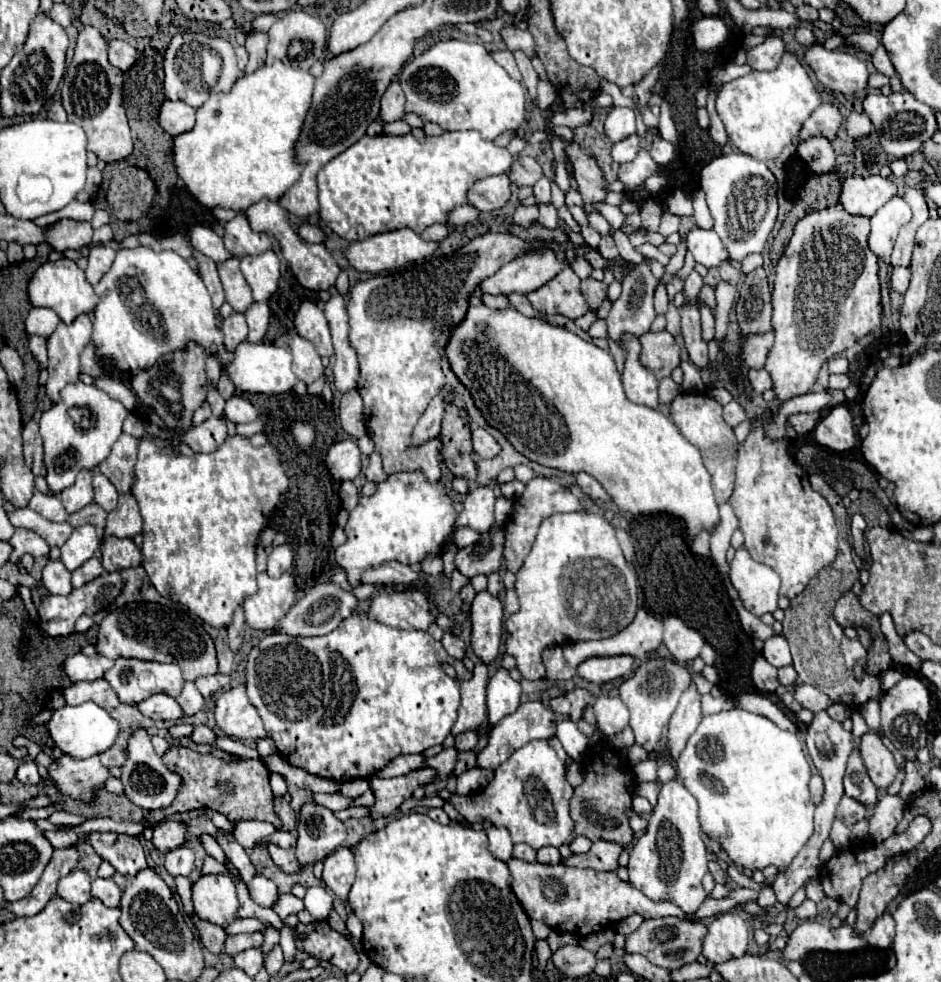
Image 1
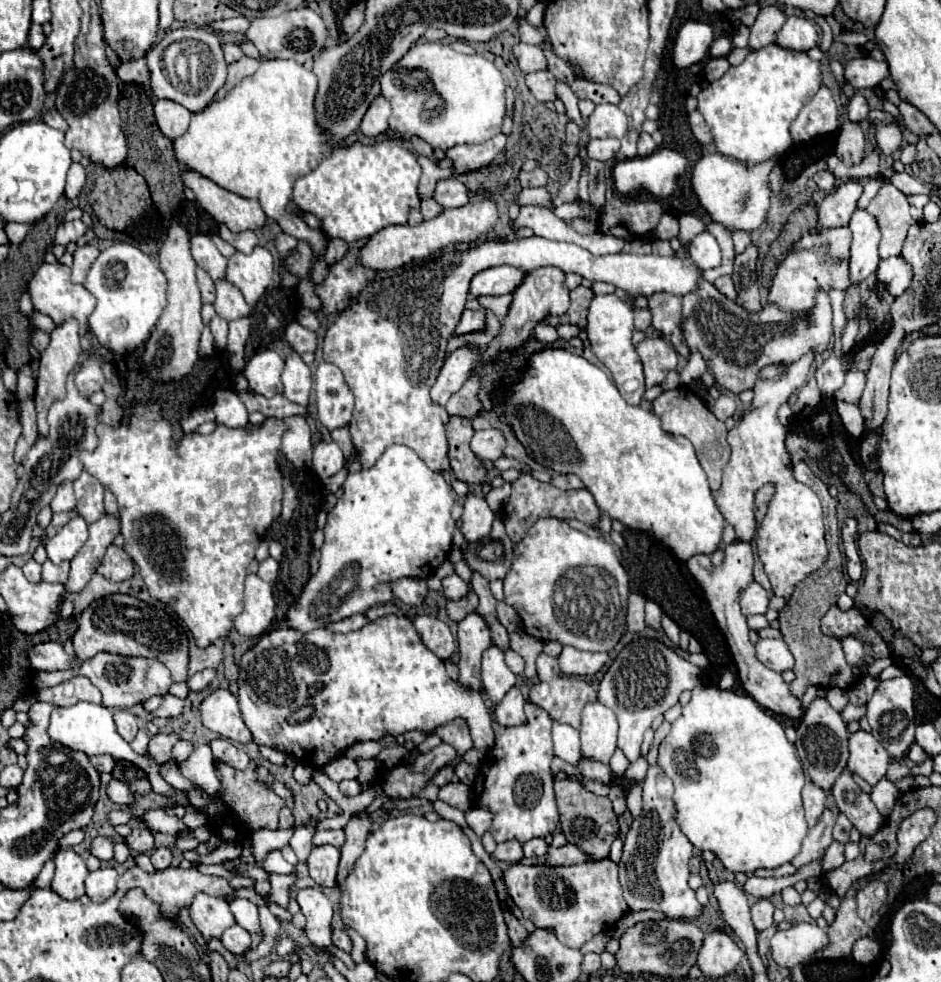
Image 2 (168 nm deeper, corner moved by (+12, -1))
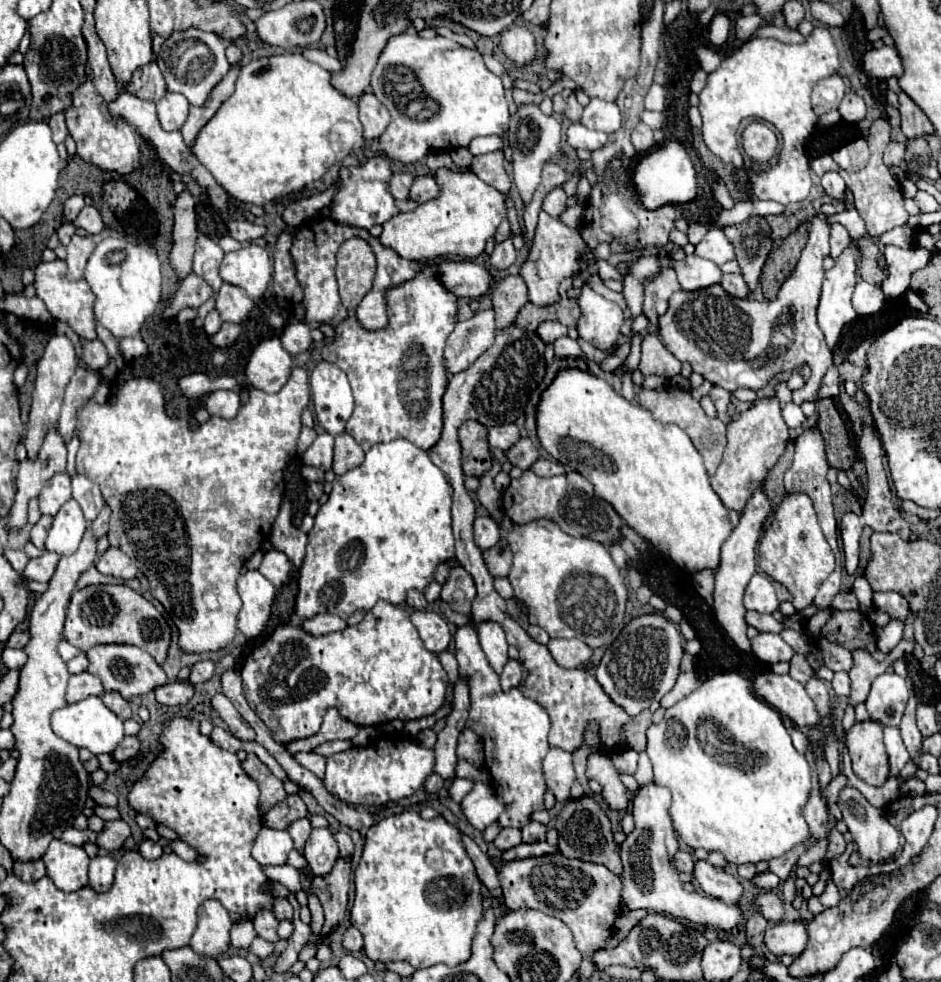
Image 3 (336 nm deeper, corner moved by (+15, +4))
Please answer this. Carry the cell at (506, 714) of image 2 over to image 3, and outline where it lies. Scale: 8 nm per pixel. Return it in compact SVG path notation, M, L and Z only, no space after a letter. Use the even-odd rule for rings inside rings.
M509 660L507 666L503 668L503 674L501 674L501 688L503 692L509 692L511 688L517 688L523 680L523 670L521 670L521 664L517 660Z

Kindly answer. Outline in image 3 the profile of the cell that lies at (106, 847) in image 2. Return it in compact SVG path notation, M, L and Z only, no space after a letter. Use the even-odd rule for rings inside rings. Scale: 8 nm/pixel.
M69 828L69 830L63 832L61 840L67 842L67 844L73 844L73 846L83 846L87 842L95 844L97 842L97 834L93 830L75 830L75 828Z

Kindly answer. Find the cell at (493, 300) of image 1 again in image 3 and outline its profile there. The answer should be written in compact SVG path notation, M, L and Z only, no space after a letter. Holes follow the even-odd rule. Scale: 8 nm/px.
M507 276L495 286L491 300L497 328L503 330L517 318L519 310L527 304L527 286L519 276Z

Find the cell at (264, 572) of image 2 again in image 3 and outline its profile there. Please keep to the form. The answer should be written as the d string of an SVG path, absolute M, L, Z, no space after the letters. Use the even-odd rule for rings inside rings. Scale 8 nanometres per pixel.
M271 548L271 550L265 552L265 556L263 556L263 562L261 562L261 566L259 566L259 572L261 572L271 584L281 586L281 584L285 584L287 578L289 578L291 562L289 562L289 558L287 558L283 552Z

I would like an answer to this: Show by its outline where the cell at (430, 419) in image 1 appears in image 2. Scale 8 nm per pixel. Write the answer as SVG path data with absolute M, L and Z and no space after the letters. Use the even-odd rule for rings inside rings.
M460 347L456 351L452 351L446 357L446 361L440 369L440 375L438 375L438 379L430 391L432 399L440 405L446 405L450 395L456 393L466 383L476 361L478 361L478 349L476 347Z

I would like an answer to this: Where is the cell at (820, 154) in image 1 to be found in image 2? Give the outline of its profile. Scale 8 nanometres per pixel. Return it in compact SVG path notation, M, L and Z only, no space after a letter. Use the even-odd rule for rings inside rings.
M822 171L822 173L814 175L814 181L816 181L816 185L818 185L820 189L824 189L824 191L832 191L832 189L836 187L836 177L834 177L830 171Z

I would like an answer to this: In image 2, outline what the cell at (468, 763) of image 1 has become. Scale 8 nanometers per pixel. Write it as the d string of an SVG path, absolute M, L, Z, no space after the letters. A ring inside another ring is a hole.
M446 765L446 767L442 767L442 769L436 773L436 777L432 779L432 783L438 785L438 787L444 787L446 783L452 781L452 777L454 777L454 767L452 767L452 765Z

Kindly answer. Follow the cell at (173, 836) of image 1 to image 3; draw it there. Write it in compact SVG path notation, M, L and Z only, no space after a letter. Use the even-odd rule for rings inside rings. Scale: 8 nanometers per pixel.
M113 820L113 822L105 822L105 828L97 834L97 844L103 846L105 850L113 852L113 850L123 848L123 844L129 836L131 836L129 824L123 820Z

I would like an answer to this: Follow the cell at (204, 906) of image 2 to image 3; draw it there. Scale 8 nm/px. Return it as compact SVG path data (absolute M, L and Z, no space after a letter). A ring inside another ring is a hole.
M205 900L197 910L197 928L189 942L195 952L215 958L229 948L231 916L217 900Z

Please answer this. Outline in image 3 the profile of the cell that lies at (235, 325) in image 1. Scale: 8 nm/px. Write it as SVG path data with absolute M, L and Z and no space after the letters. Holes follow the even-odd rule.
M211 310L209 314L207 314L207 318L205 318L205 332L209 334L209 336L213 336L213 334L217 334L217 330L221 328L221 324L223 324L223 320L221 320L221 316L217 314L217 310Z

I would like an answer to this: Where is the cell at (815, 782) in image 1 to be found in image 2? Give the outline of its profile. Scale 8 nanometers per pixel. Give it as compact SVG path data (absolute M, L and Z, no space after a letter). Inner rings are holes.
M808 781L802 791L802 801L804 801L808 827L814 827L822 817L822 811L826 809L826 793L820 791L820 787L816 787L812 781Z

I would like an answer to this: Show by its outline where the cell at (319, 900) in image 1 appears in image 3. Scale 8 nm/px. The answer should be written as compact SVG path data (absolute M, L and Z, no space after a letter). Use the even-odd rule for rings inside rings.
M283 864L283 866L265 866L263 872L269 880L275 880L275 882L283 884L289 892L299 892L301 890L299 872L293 866L287 866L287 864Z

